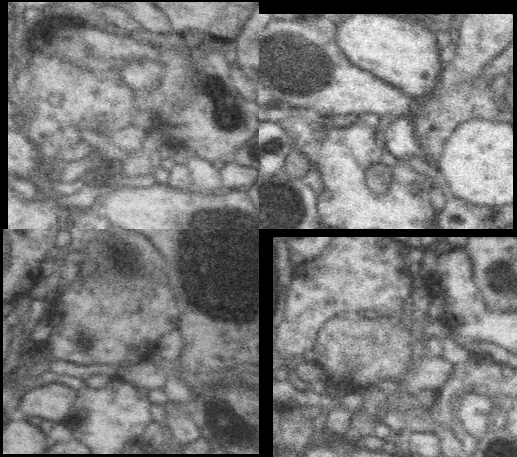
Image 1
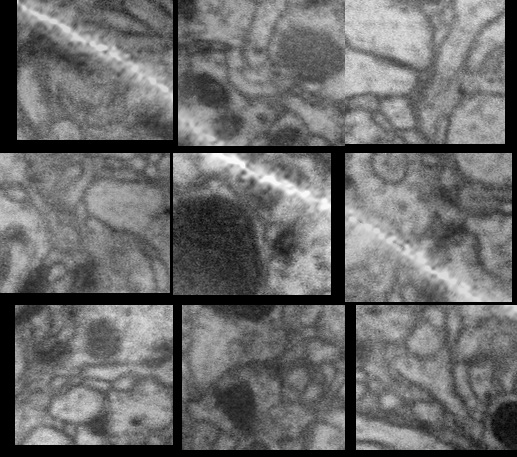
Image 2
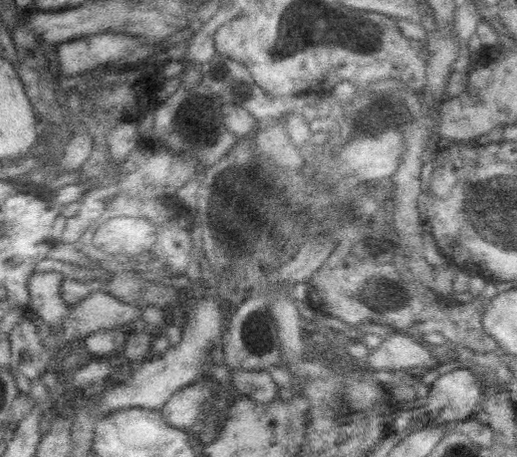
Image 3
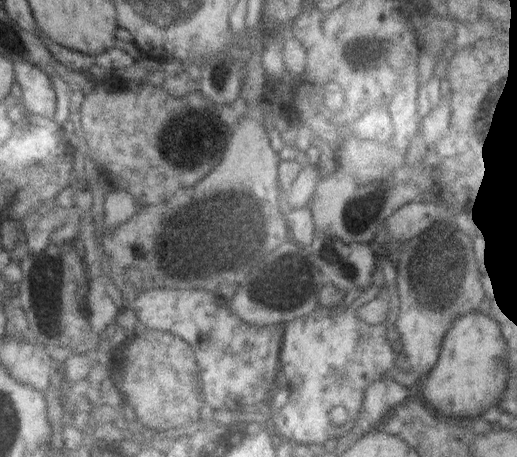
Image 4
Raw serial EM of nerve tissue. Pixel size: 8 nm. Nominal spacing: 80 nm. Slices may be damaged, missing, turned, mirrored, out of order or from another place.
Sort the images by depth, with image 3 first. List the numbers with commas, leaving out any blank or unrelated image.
3, 2, 1, 4

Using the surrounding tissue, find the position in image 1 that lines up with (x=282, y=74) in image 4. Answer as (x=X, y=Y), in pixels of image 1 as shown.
(x=81, y=163)

